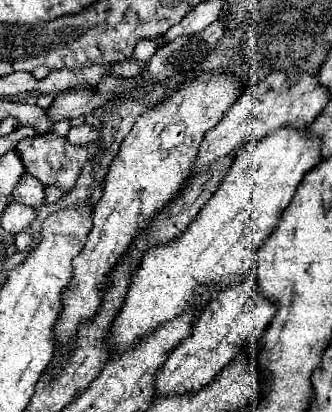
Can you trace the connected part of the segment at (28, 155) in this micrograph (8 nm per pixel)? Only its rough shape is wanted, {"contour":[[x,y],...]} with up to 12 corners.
{"contour":[[56,133],[18,141],[26,171],[70,191],[100,143]]}

